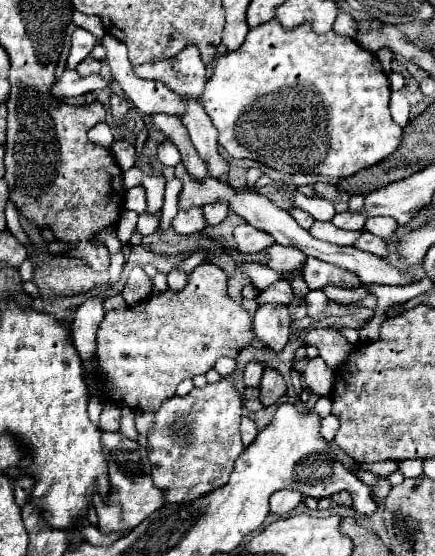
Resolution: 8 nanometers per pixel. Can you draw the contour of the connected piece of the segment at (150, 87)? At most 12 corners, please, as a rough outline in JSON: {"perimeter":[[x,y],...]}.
{"perimeter":[[105,35],[111,79],[145,115],[183,113],[183,99],[163,83],[141,79],[127,47]]}

